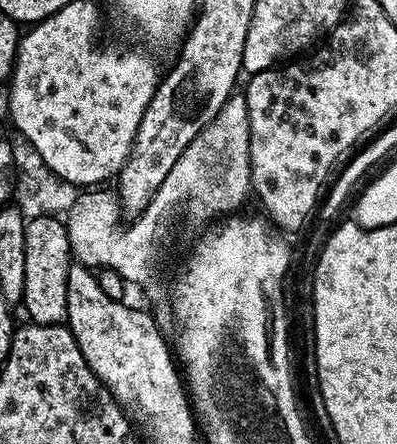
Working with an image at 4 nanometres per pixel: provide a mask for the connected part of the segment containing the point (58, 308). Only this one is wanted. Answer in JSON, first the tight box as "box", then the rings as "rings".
{"box":[24,215,71,325],"rings":[[[54,215],[39,216],[26,221],[27,232],[27,277],[24,278],[25,300],[28,321],[35,324],[62,325],[68,316],[67,282],[71,265],[69,237],[64,221]]]}

